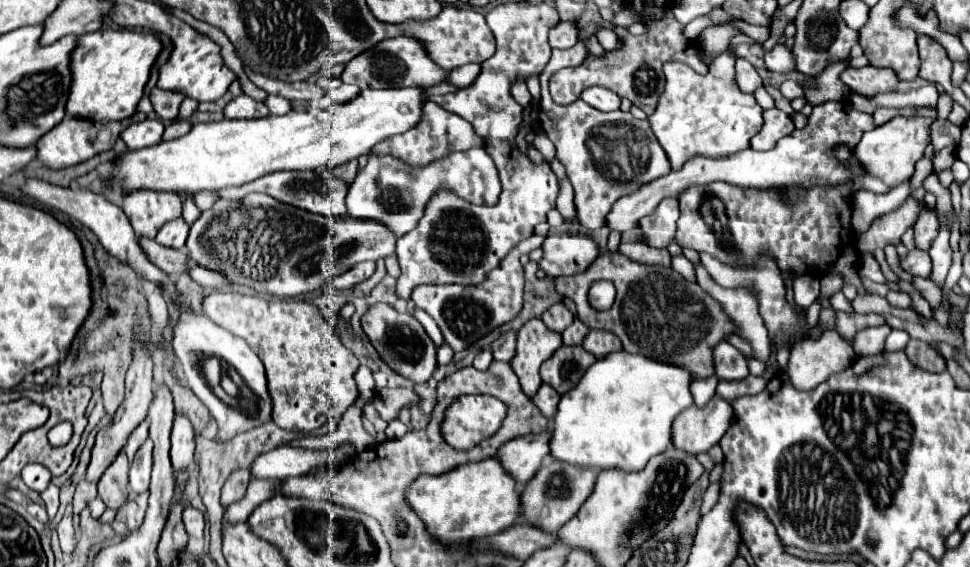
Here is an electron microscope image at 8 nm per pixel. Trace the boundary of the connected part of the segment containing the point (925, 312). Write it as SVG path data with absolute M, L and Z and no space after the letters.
M900 280L898 285L903 291L907 292L911 296L911 307L914 310L919 311L924 317L932 317L933 311L929 303L921 296L921 294L912 286L910 282Z

